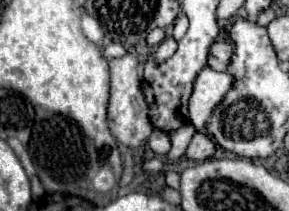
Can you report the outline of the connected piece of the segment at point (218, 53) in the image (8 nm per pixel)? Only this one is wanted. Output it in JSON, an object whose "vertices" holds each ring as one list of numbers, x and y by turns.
{"vertices":[[220,39,212,45,210,49,210,57,208,57,208,65,214,69,214,71,226,71,228,69,228,63,232,61,232,43]]}

